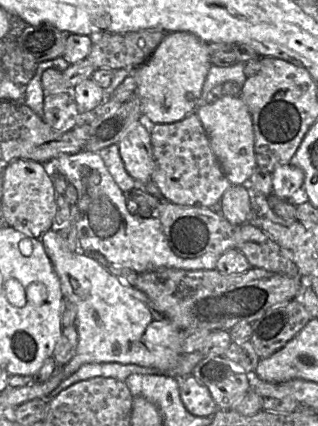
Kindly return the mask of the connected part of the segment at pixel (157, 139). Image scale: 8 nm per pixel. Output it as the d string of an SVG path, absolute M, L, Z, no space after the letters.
M195 112L174 123L154 124L150 126L154 170L151 179L160 189L163 199L174 204L212 208L220 201L224 192L232 185L226 178L218 159L214 155L207 134Z

